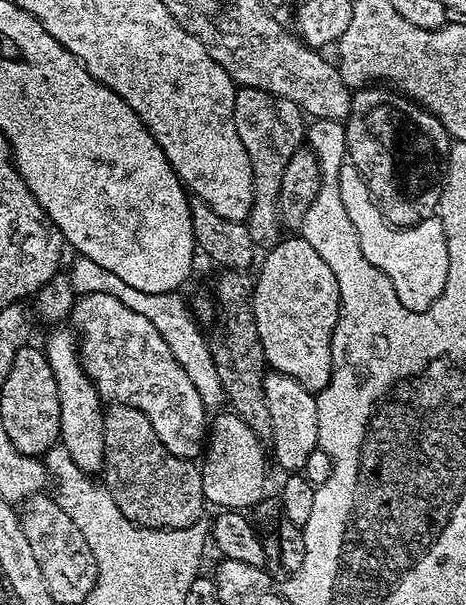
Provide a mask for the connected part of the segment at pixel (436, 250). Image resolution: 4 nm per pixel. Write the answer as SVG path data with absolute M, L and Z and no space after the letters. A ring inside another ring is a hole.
M351 161L340 164L338 173L338 189L342 197L342 205L346 209L346 217L350 219L356 230L356 240L362 249L364 259L377 267L386 277L390 277L390 285L394 285L394 293L402 305L411 311L424 311L446 289L446 273L448 272L447 254L443 248L446 243L444 234L439 234L436 244L426 244L430 235L428 225L418 223L412 227L393 227L376 210L370 189L364 176L356 172Z

